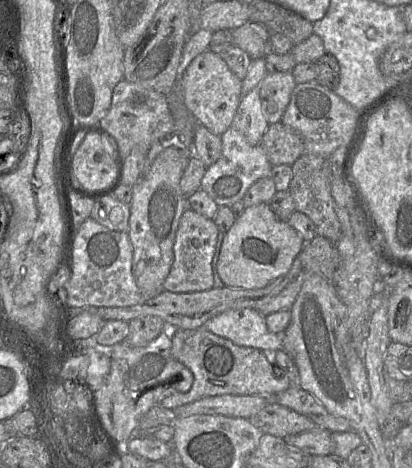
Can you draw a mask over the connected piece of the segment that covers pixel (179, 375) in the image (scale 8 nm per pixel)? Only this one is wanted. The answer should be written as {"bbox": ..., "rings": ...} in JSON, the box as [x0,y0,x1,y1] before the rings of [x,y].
{"bbox":[94,328,193,444],"rings":[[[166,328],[144,347],[131,347],[124,342],[113,346],[110,372],[94,396],[104,427],[121,444],[135,435],[141,418],[152,407],[177,391],[189,391],[193,384],[192,372],[171,354],[172,339],[172,330]]]}

